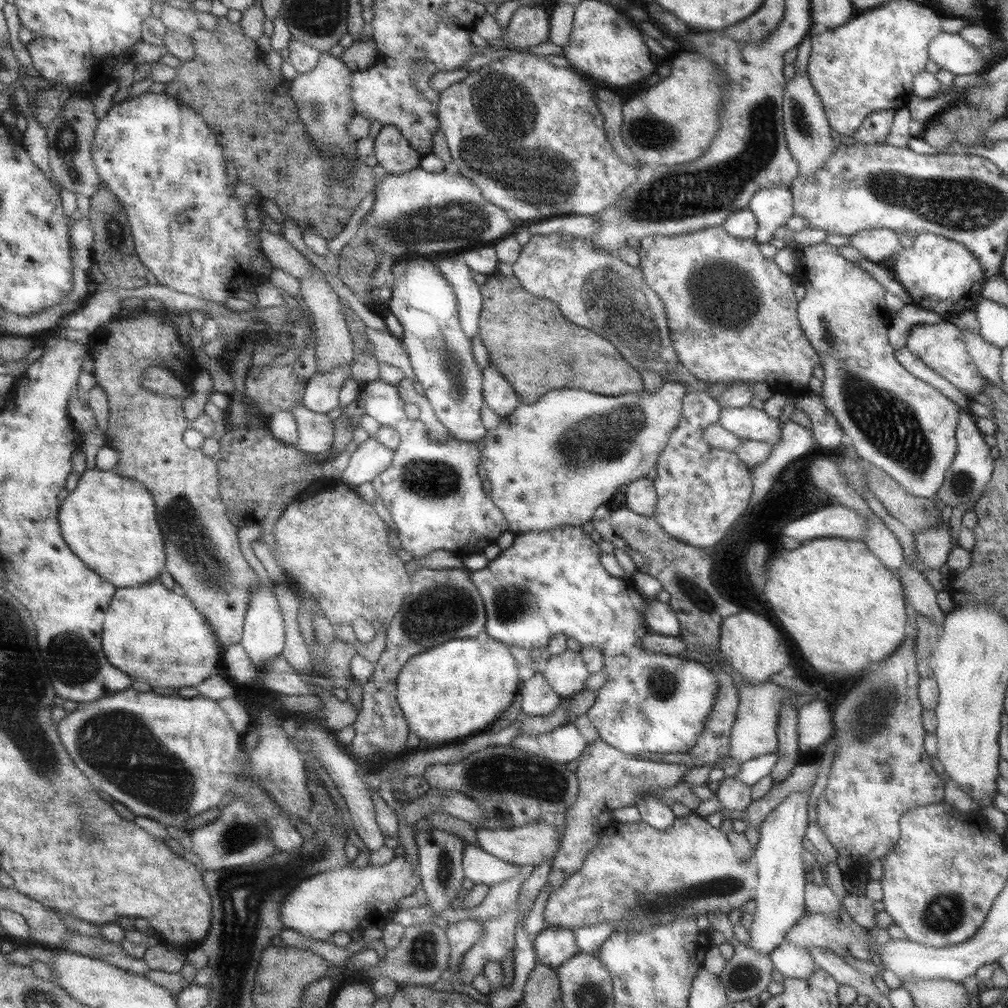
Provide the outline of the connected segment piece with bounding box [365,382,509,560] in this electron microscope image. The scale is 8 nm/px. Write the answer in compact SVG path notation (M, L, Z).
M368 383L365 397L369 414L383 425L396 427L403 438L401 446L396 450L397 456L392 466L373 482L380 499L384 501L398 526L401 549L412 552L417 559L425 556L427 558L435 550L445 550L452 551L465 560L470 556L483 554L488 546L496 545L502 532L509 531L509 524L504 520L502 511L496 508L491 497L484 492L484 480L480 477L480 464L483 464L484 455L478 444L460 440L452 435L443 442L436 442L430 436L430 428L426 422L414 421L408 416L408 402L404 401L404 392L400 392L400 388L395 384Z

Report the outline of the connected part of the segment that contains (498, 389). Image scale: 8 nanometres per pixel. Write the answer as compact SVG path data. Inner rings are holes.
M494 364L484 369L486 406L501 417L512 414L521 403L512 384L496 370Z

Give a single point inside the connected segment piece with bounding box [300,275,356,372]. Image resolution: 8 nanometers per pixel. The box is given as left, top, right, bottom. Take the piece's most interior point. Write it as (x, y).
(335, 346)

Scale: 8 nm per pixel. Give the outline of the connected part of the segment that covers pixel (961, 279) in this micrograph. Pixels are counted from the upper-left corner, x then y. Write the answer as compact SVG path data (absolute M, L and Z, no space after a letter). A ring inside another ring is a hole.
M923 232L913 237L914 245L903 247L894 259L894 272L913 303L939 314L943 320L977 305L985 283L985 272L979 260L954 240Z

